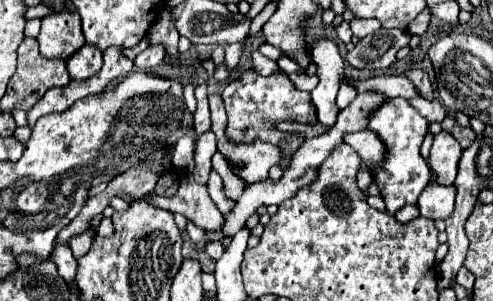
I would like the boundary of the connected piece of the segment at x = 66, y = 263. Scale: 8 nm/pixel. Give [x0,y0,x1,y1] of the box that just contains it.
[50,245,78,285]

